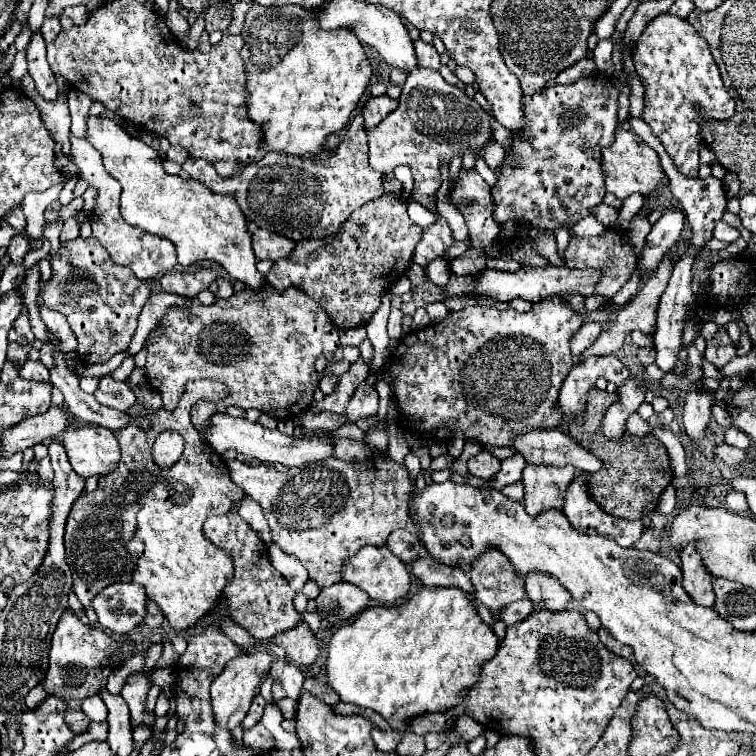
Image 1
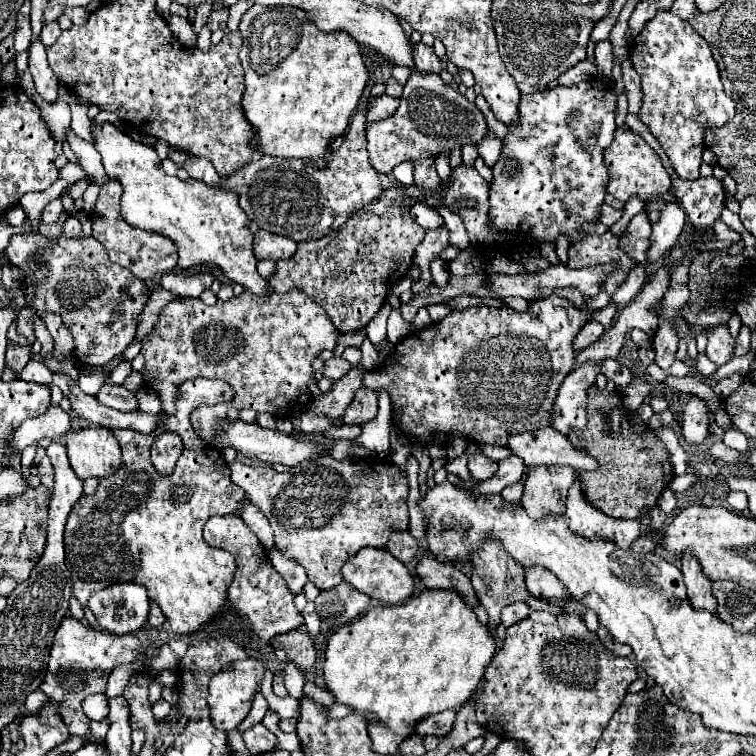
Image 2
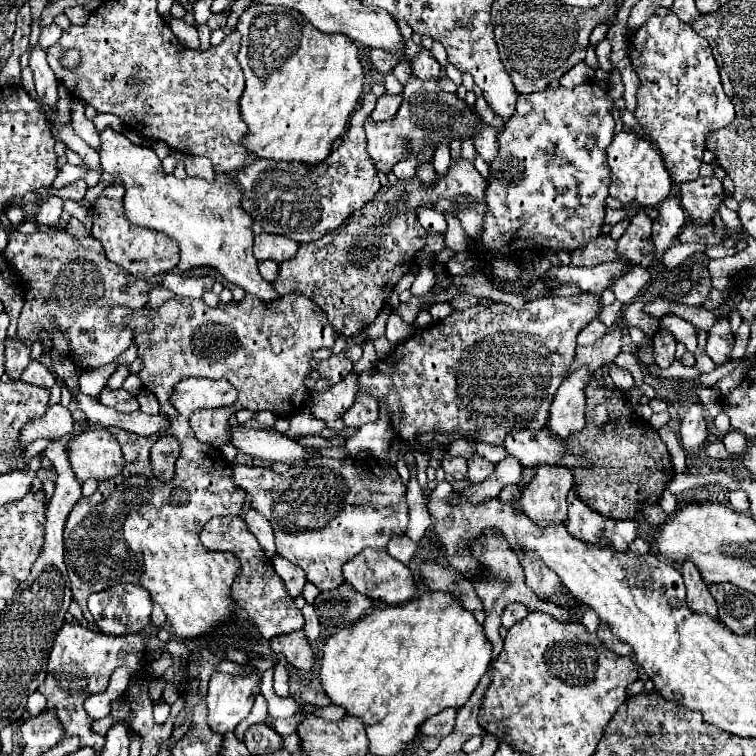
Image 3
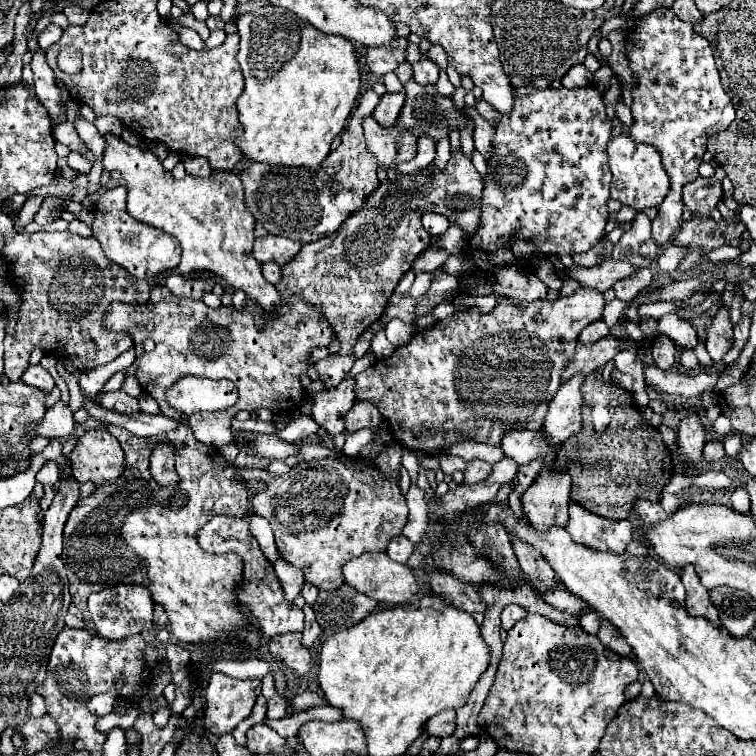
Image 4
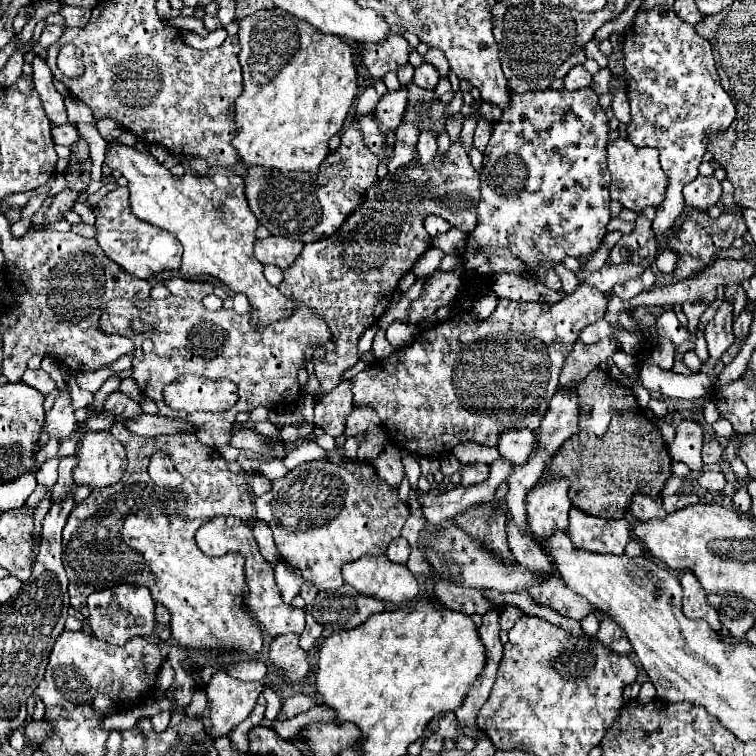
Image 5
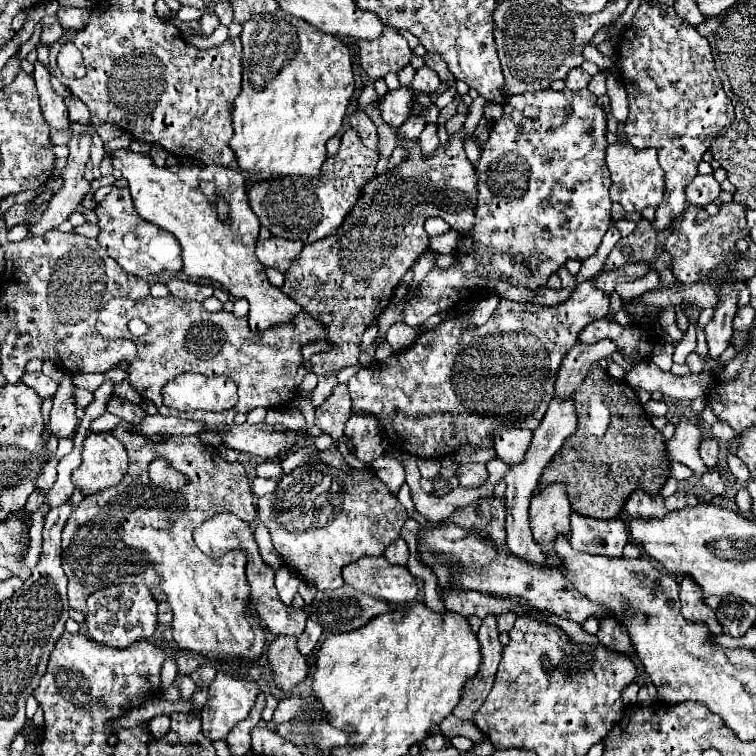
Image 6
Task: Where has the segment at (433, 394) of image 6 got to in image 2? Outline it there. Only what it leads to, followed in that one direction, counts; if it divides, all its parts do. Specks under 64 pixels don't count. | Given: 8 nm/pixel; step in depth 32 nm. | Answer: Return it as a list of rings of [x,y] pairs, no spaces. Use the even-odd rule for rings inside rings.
[[[554,294],[532,300],[526,312],[516,312],[508,306],[452,310],[444,322],[434,322],[428,328],[416,330],[396,344],[382,366],[364,374],[362,385],[377,393],[388,390],[394,426],[412,442],[446,446],[446,442],[454,438],[464,438],[504,446],[510,434],[550,426],[556,392],[574,364],[572,340],[576,332],[592,320],[592,314],[594,310],[588,306],[588,298],[584,298],[582,306],[576,306]]]

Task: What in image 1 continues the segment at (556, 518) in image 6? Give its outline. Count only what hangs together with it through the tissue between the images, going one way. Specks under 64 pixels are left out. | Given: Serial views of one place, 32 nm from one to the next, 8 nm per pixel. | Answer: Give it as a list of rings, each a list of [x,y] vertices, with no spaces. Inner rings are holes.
[[[526,466],[524,468],[524,508],[530,516],[538,516],[544,510],[564,508],[564,492],[576,476],[574,468],[556,466]]]

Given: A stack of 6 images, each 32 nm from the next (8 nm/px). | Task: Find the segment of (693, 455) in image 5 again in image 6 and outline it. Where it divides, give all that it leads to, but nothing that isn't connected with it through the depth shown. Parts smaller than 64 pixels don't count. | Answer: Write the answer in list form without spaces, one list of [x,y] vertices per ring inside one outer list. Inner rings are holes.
[[[680,424],[676,426],[674,436],[666,442],[668,448],[668,458],[680,464],[686,464],[690,470],[694,470],[698,476],[706,474],[708,468],[702,462],[700,454],[698,454],[698,446],[700,446],[700,428],[694,424]]]

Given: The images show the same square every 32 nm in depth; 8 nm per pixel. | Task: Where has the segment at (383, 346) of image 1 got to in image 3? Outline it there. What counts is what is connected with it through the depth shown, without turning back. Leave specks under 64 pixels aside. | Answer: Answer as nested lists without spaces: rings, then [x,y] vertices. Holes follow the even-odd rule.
[[[386,306],[386,308],[380,312],[380,316],[366,328],[370,340],[376,340],[376,338],[380,338],[380,336],[384,334],[384,330],[386,330],[386,320],[388,320],[388,306]]]

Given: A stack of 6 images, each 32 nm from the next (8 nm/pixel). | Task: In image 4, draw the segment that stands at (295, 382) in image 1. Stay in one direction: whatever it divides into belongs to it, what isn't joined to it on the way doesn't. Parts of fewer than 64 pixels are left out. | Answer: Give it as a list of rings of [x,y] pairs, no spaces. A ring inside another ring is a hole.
[[[168,296],[156,304],[140,304],[140,308],[116,302],[108,306],[104,326],[132,336],[136,346],[134,376],[142,390],[158,402],[160,414],[170,418],[174,418],[174,410],[166,404],[166,390],[186,374],[230,378],[238,388],[238,402],[222,412],[232,412],[232,418],[240,410],[254,412],[258,406],[280,416],[292,414],[306,398],[300,374],[308,368],[310,352],[334,340],[328,320],[298,296],[286,298],[276,320],[266,320],[252,300],[248,300],[244,312],[232,306],[212,310],[202,300],[182,296]],[[138,314],[142,316],[138,318]]]

